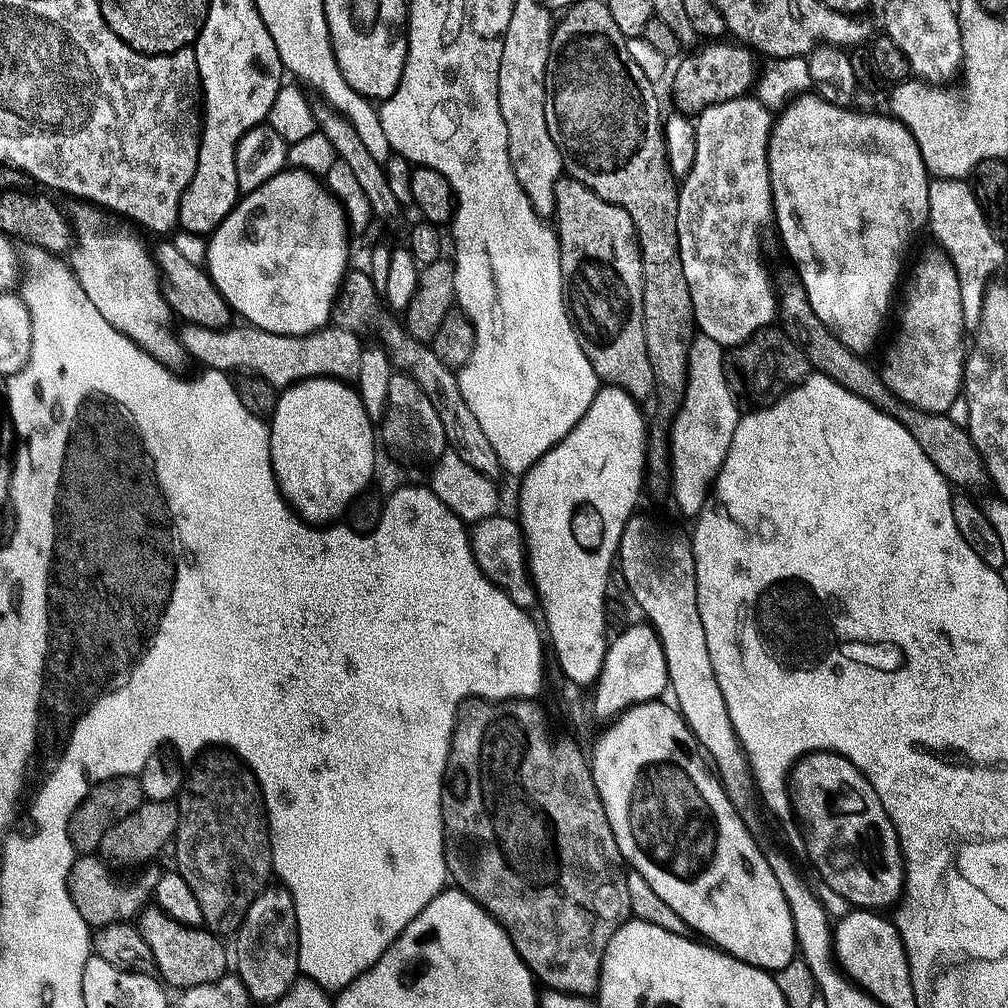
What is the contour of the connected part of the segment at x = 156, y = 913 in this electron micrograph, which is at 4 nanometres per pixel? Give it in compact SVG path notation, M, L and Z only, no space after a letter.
M158 906L149 907L139 917L138 927L142 938L150 946L155 971L169 989L183 990L194 986L206 986L229 975L230 952L224 949L225 941L216 933L200 926L178 922L172 916L167 916Z

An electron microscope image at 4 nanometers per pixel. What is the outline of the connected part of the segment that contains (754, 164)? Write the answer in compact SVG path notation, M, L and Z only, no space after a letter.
M741 98L739 100L723 100L721 104L710 104L703 112L700 113L698 119L694 124L696 130L696 153L694 154L694 166L690 170L688 176L683 177L682 183L679 185L680 201L678 202L678 246L682 254L682 270L686 270L686 286L690 286L690 298L694 302L694 314L696 315L696 328L701 332L703 339L712 340L715 344L721 344L726 350L735 350L744 344L750 338L754 338L759 332L765 331L777 323L778 320L778 288L774 283L772 285L772 276L768 273L768 268L764 265L764 252L760 247L764 244L764 231L769 227L770 229L774 224L774 205L772 203L772 171L768 165L768 144L772 140L772 130L774 127L774 116L766 105L763 105L757 98Z

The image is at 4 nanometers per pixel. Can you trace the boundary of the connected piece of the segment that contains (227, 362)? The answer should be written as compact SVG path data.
M188 324L184 329L179 329L178 339L183 346L185 353L189 357L192 356L200 363L205 364L205 369L214 372L227 372L229 374L247 374L249 376L257 376L266 382L270 382L270 386L274 386L278 390L292 388L296 384L301 384L307 380L342 380L345 382L356 382L359 378L359 362L362 349L362 341L356 332L351 332L345 328L337 328L329 326L321 328L319 332L311 332L308 336L283 336L282 334L270 334L261 328L253 328L251 326L233 326L231 328L203 328L197 324Z

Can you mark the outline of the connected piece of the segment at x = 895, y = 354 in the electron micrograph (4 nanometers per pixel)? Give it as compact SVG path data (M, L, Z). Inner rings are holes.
M943 250L935 251L926 253L913 268L911 265L903 281L902 299L898 304L900 337L896 340L896 348L888 352L888 365L882 368L882 375L888 389L902 402L923 412L929 412L931 416L947 416L954 402L962 398L964 391L964 365L966 363L964 311L966 311L966 305L952 259Z

